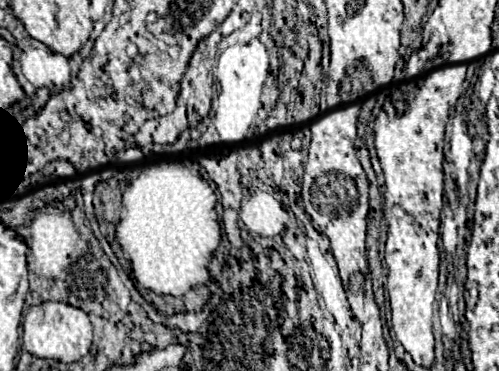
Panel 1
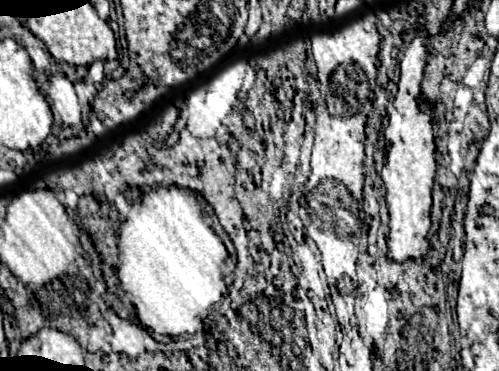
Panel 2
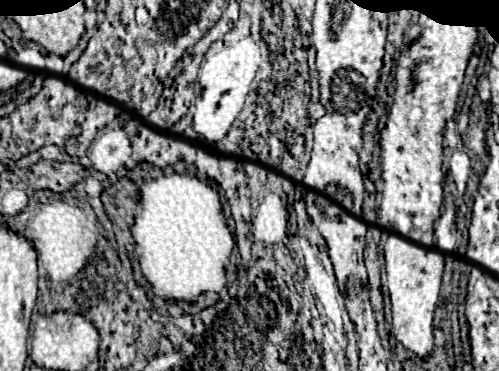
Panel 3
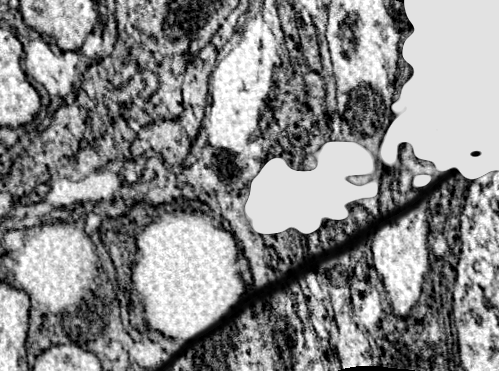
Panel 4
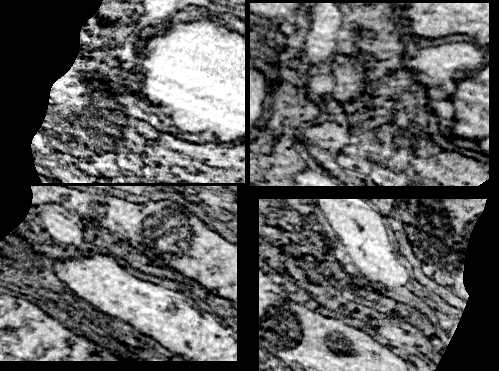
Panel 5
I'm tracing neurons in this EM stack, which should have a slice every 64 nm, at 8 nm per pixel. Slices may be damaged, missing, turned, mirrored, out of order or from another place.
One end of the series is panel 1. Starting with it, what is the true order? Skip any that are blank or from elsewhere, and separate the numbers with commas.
1, 3, 4, 5, 2

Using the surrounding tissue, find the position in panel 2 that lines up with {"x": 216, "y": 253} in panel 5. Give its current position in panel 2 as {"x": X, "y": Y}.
{"x": 328, "y": 152}

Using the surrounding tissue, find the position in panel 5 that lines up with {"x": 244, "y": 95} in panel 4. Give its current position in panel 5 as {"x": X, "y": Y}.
{"x": 359, "y": 234}

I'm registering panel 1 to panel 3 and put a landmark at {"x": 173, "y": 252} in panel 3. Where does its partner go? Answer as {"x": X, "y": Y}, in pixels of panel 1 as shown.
{"x": 156, "y": 243}

